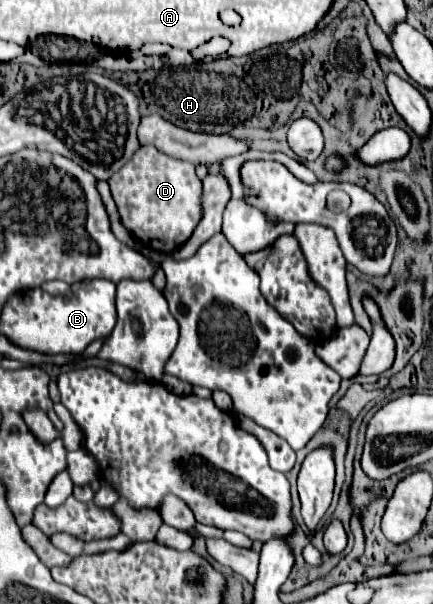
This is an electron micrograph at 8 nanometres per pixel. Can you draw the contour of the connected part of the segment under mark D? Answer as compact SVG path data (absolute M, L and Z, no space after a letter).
M141 146L133 158L109 180L111 196L117 204L121 224L147 248L171 254L183 246L203 218L203 186L195 174L195 164L169 158L155 146Z

